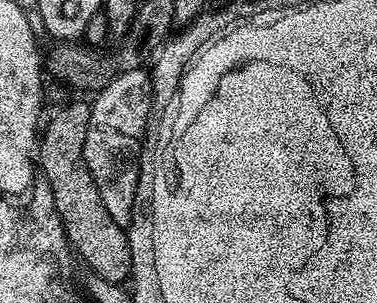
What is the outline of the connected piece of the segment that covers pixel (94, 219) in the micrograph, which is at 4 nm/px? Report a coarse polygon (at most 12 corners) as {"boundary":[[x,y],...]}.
{"boundary":[[63,105],[39,136],[39,172],[92,275],[133,274],[126,229],[83,158],[90,111]]}

